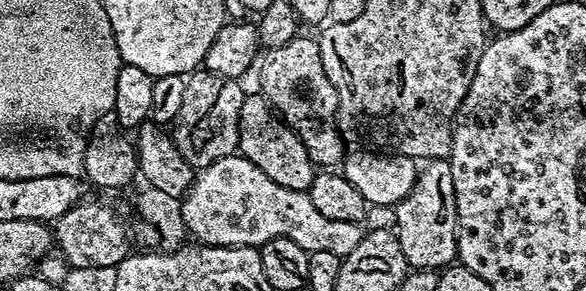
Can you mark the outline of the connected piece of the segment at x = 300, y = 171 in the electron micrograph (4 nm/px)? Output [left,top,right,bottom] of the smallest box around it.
[238,93,318,192]

